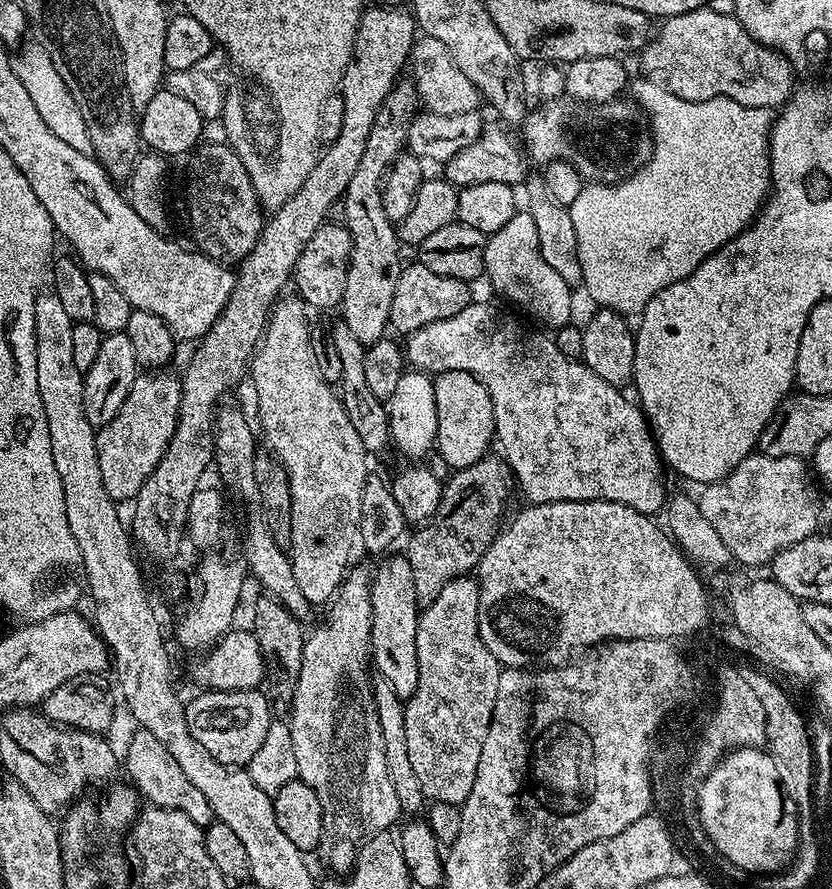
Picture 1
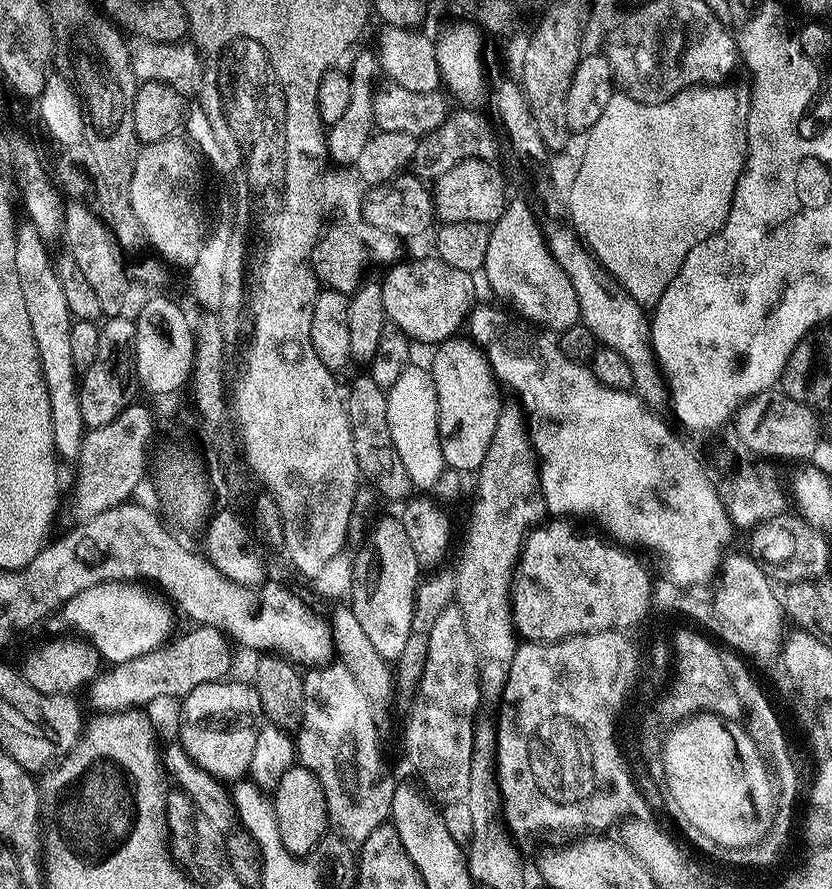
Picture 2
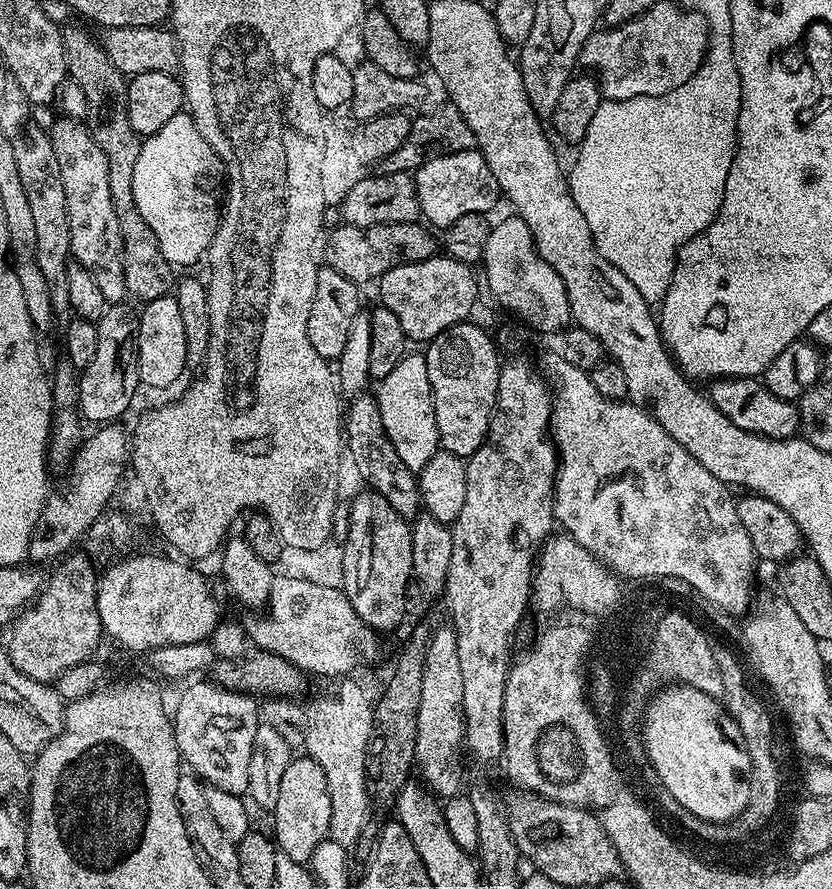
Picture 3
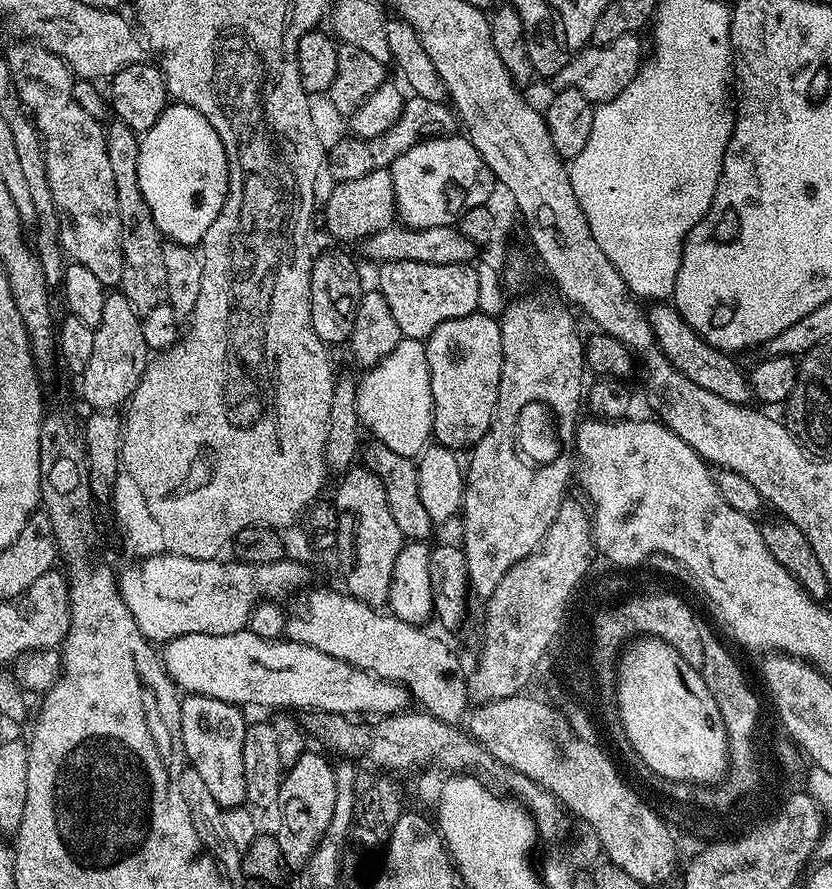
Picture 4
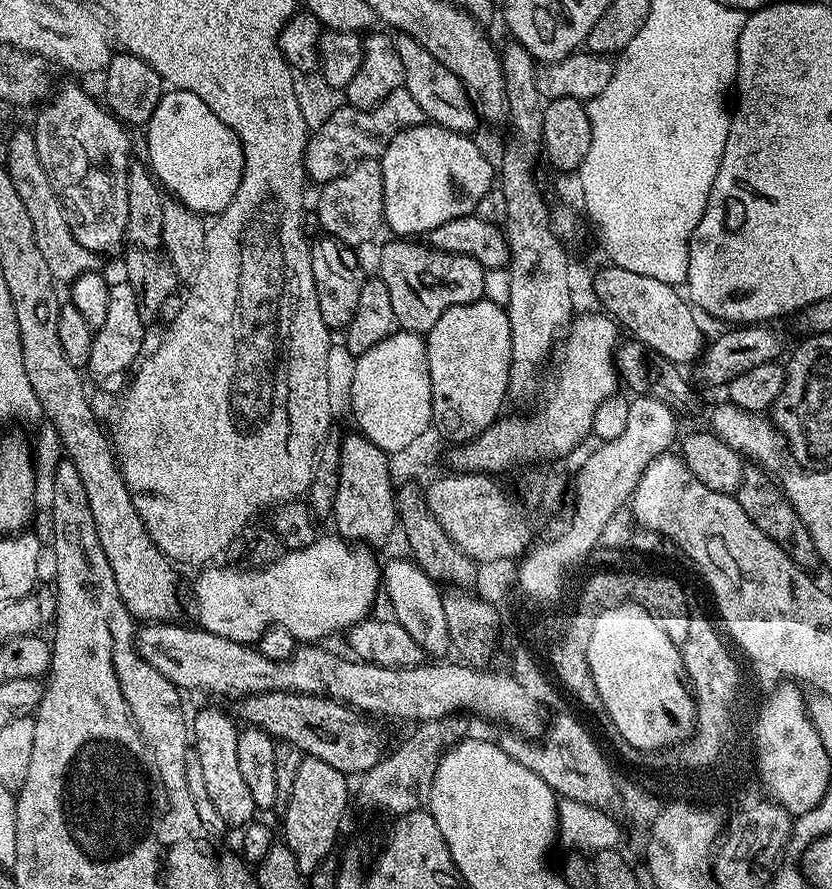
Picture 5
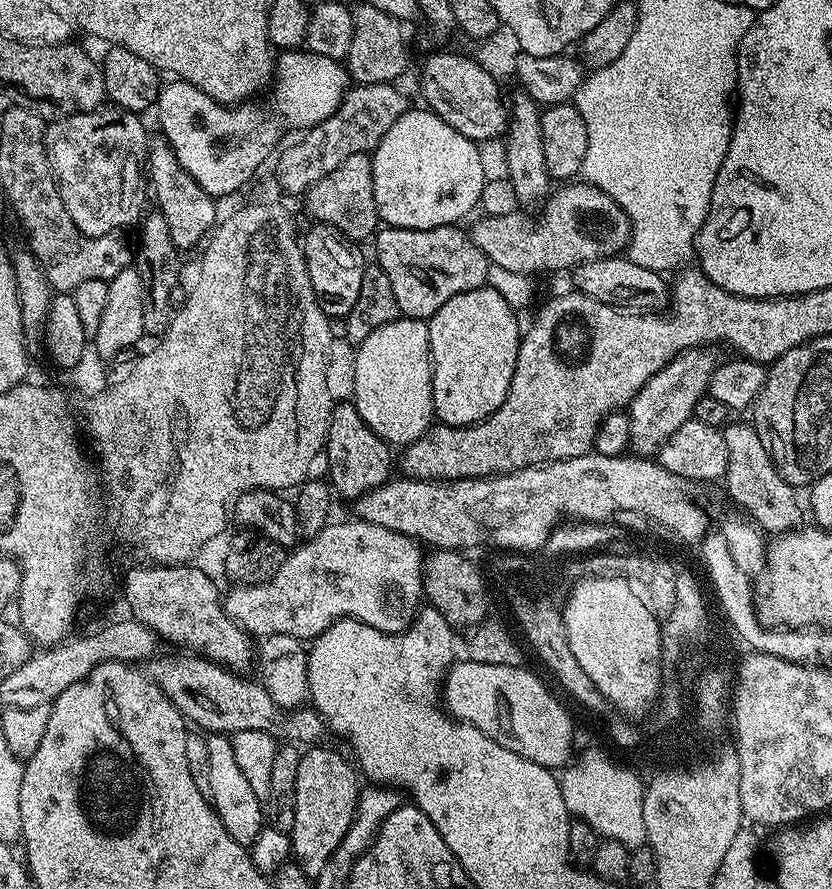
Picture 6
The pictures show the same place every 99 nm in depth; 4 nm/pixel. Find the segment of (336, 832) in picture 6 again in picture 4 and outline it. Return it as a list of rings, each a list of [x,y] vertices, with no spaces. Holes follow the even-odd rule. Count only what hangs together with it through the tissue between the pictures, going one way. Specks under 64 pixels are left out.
[[[306,750],[298,762],[283,773],[280,782],[280,793],[274,805],[275,811],[280,811],[280,821],[276,824],[274,835],[282,850],[285,869],[288,870],[305,869],[320,840],[328,835],[330,818],[334,814],[336,770],[333,761],[328,761],[329,757],[324,756]]]

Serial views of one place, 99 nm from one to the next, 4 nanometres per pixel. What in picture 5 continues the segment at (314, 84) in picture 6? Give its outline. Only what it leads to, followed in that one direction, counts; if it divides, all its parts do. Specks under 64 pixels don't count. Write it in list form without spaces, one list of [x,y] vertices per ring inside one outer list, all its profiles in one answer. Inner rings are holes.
[[[180,89],[165,91],[146,131],[148,164],[161,189],[176,192],[175,199],[192,212],[219,214],[230,206],[244,177],[244,151],[234,130],[202,98]]]

